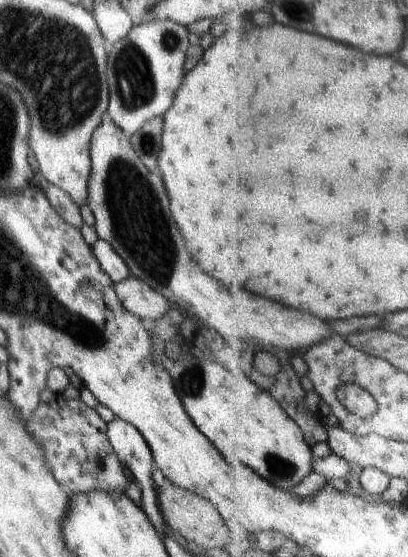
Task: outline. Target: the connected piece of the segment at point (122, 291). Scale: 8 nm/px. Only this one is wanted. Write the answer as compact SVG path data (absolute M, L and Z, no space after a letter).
M132 275L121 283L114 283L114 290L120 299L121 305L129 313L136 315L143 321L155 321L155 319L167 314L167 311L172 307L170 301L165 299L163 295L159 295L147 283L139 281Z

